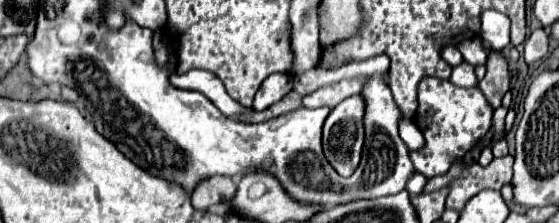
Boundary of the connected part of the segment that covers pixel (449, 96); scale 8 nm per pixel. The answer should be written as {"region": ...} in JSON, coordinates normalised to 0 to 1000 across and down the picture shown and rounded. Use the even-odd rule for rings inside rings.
{"region":[[[757,341],[750,368],[750,493],[742,511],[742,556],[760,610],[760,664],[735,682],[739,744],[764,798],[796,780],[810,709],[832,700],[850,637],[875,592],[882,484],[868,448],[864,413],[850,395],[818,395],[803,359],[785,359]]]}

